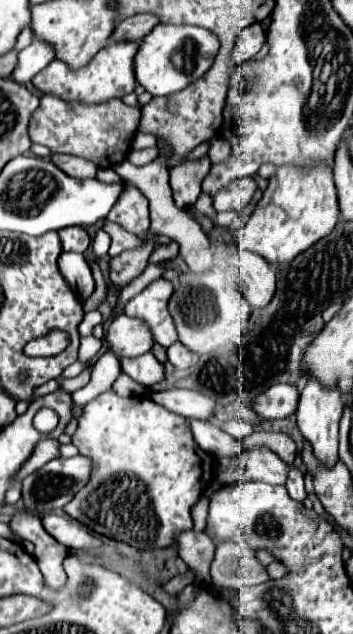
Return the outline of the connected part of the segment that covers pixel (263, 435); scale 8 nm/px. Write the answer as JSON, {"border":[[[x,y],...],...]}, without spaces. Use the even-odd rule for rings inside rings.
{"border":[[[256,431],[252,435],[252,445],[268,445],[282,461],[292,463],[296,457],[296,445],[294,441],[284,435],[284,433],[266,433],[266,431]]]}

